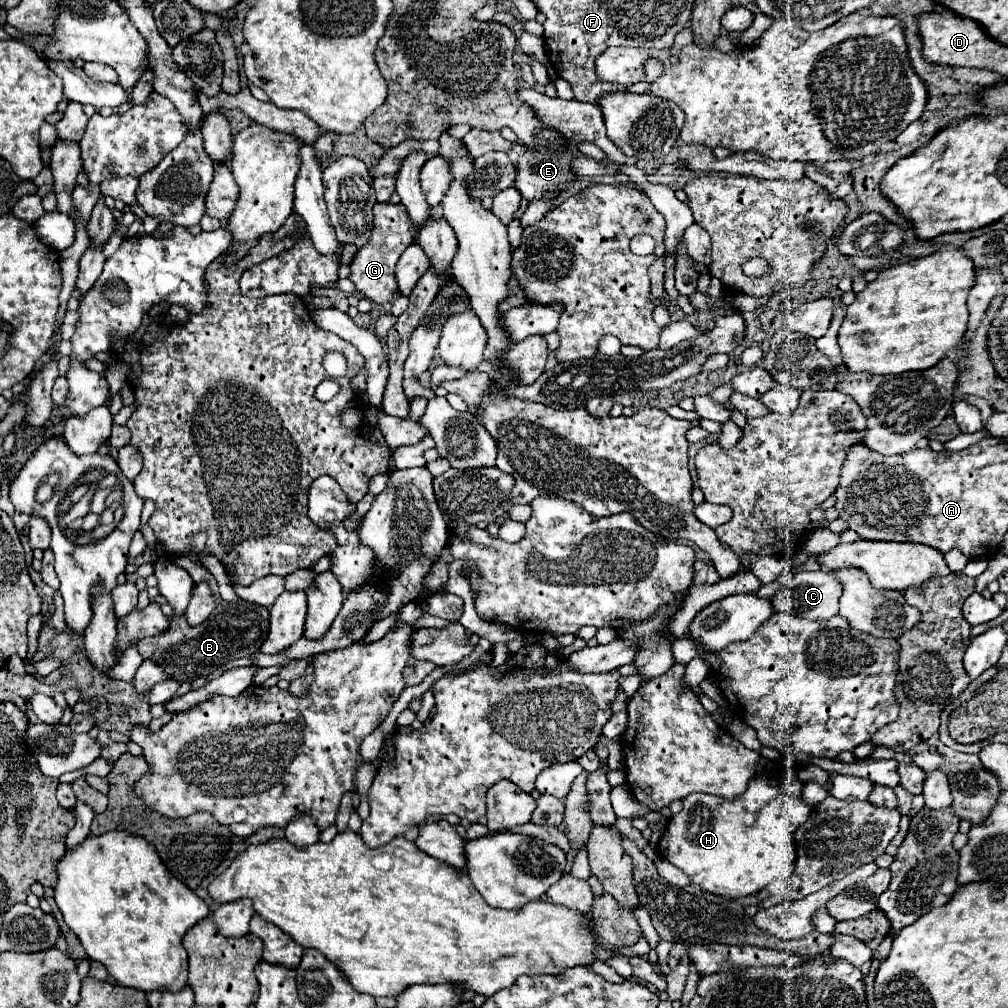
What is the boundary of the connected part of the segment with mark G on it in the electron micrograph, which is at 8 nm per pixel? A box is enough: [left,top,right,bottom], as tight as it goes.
[351,203,415,303]

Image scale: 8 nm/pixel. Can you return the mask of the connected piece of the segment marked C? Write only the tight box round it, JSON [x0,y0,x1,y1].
[771,571,843,619]

